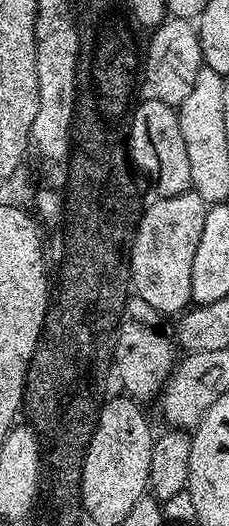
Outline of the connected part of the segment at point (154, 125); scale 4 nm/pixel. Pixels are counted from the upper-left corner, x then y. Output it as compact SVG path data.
M156 99L151 102L141 100L134 105L129 116L129 159L138 171L140 168L151 179L156 197L176 196L192 191L189 158L185 142L181 139L179 113L172 105Z

